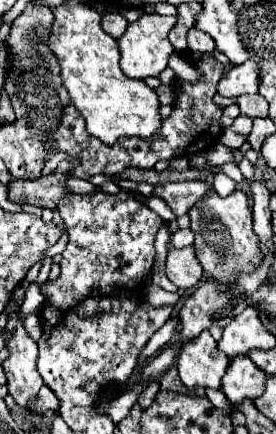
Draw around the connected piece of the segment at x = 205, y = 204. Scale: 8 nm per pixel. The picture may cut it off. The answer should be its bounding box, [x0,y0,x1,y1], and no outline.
[188,190,260,282]

